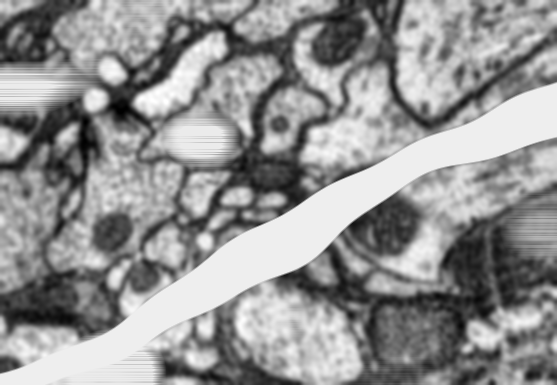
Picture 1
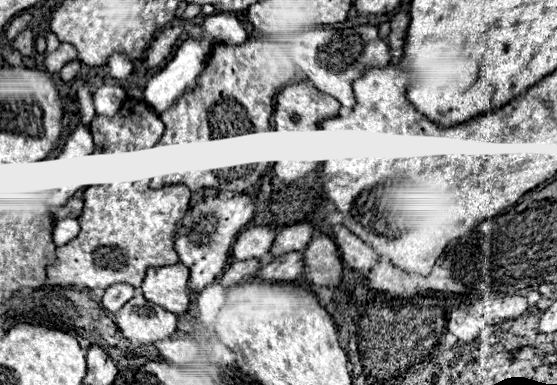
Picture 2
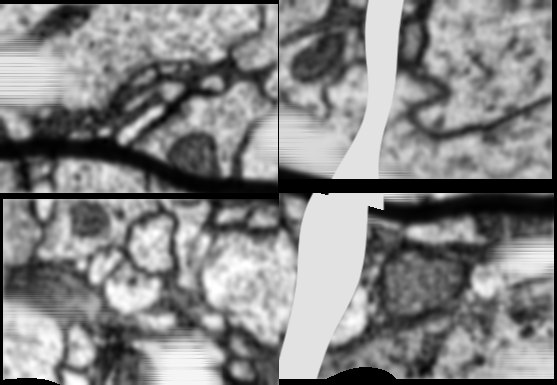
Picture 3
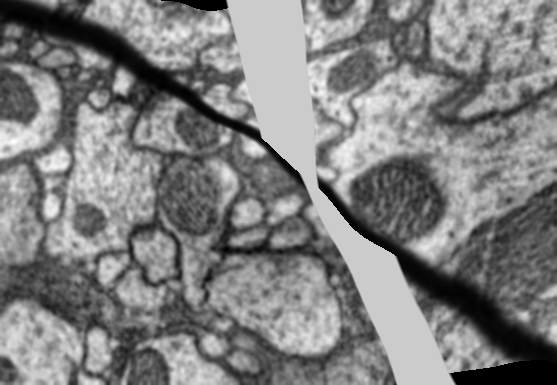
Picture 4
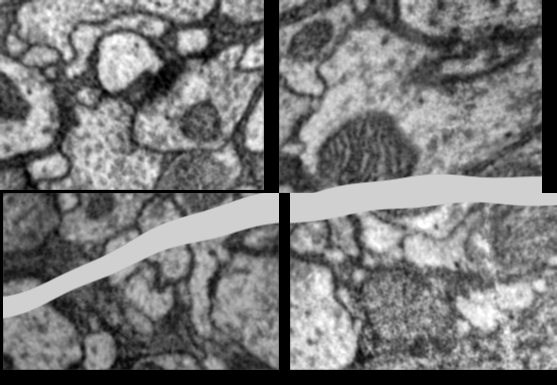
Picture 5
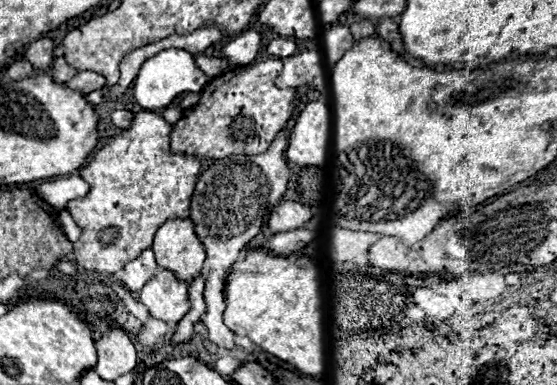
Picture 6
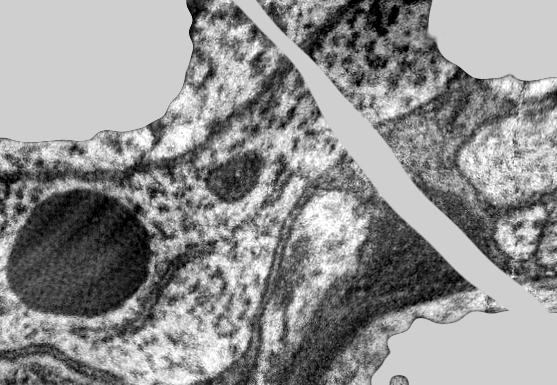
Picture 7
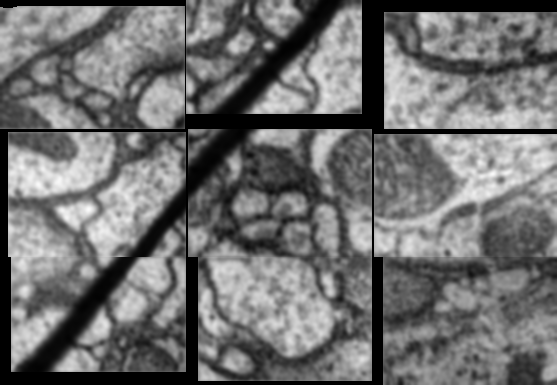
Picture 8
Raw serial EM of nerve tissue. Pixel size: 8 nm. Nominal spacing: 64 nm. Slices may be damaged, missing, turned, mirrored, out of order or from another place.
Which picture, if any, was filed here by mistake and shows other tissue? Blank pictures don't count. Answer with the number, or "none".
7

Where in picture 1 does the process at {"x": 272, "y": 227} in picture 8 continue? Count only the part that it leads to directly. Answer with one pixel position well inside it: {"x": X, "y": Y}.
{"x": 218, "y": 220}

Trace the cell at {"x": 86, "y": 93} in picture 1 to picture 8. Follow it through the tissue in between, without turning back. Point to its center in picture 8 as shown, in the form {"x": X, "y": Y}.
{"x": 137, "y": 142}

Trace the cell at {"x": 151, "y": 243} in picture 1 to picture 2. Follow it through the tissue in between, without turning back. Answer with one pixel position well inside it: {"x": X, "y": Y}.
{"x": 165, "y": 286}

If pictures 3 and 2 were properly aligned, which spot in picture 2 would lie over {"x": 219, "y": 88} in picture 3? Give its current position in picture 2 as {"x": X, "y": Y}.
{"x": 241, "y": 39}

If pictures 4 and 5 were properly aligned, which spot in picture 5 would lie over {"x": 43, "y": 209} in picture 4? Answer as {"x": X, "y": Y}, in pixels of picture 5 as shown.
{"x": 61, "y": 197}

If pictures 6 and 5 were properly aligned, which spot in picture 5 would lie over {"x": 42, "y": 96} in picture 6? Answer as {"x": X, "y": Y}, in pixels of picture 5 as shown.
{"x": 5, "y": 71}

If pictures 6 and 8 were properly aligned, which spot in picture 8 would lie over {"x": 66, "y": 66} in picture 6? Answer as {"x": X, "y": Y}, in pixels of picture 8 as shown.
{"x": 71, "y": 84}

